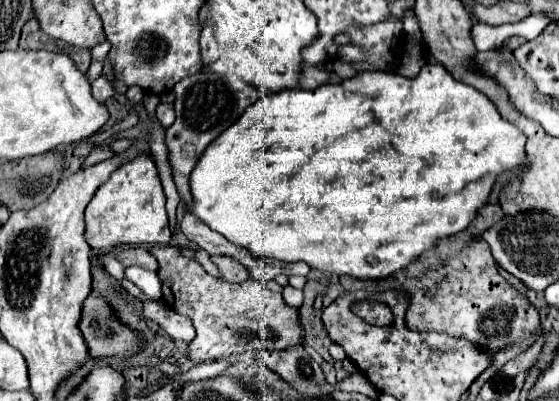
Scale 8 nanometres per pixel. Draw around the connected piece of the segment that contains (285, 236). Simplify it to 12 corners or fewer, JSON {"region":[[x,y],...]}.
{"region":[[440,64],[252,104],[192,214],[386,278],[464,230],[524,134]]}

